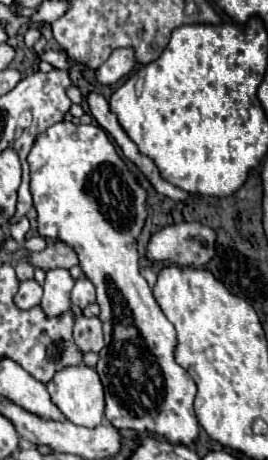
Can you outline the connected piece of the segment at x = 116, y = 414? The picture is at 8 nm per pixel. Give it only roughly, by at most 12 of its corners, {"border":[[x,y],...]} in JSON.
{"border":[[94,124],[28,154],[38,232],[80,256],[118,430],[190,444],[196,384],[138,270],[146,192]]}

